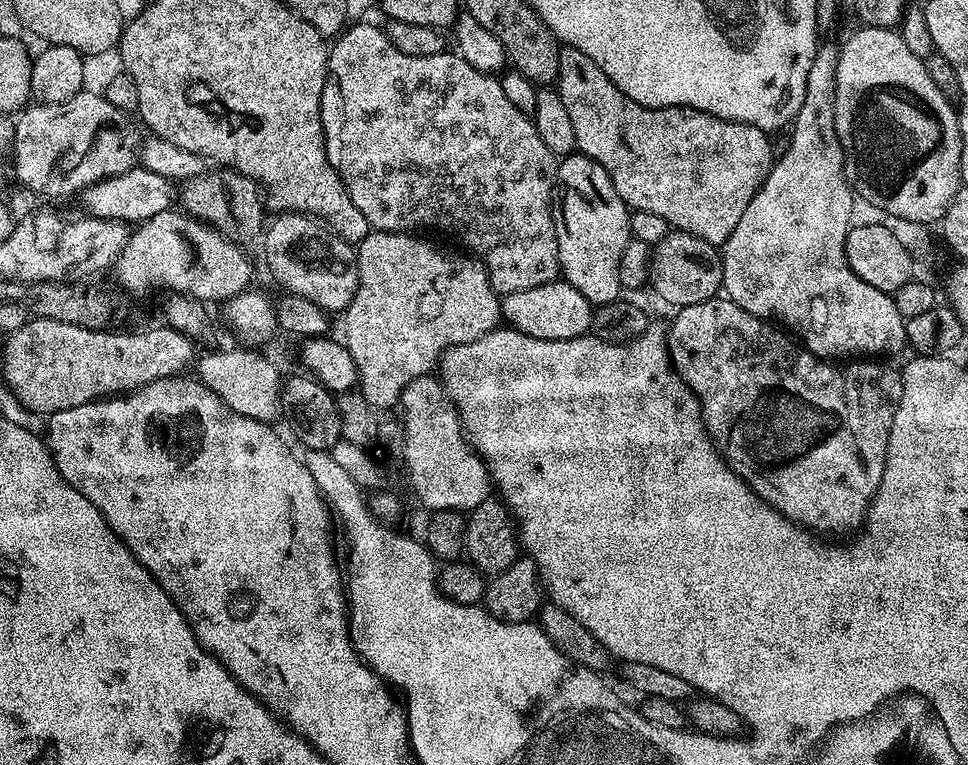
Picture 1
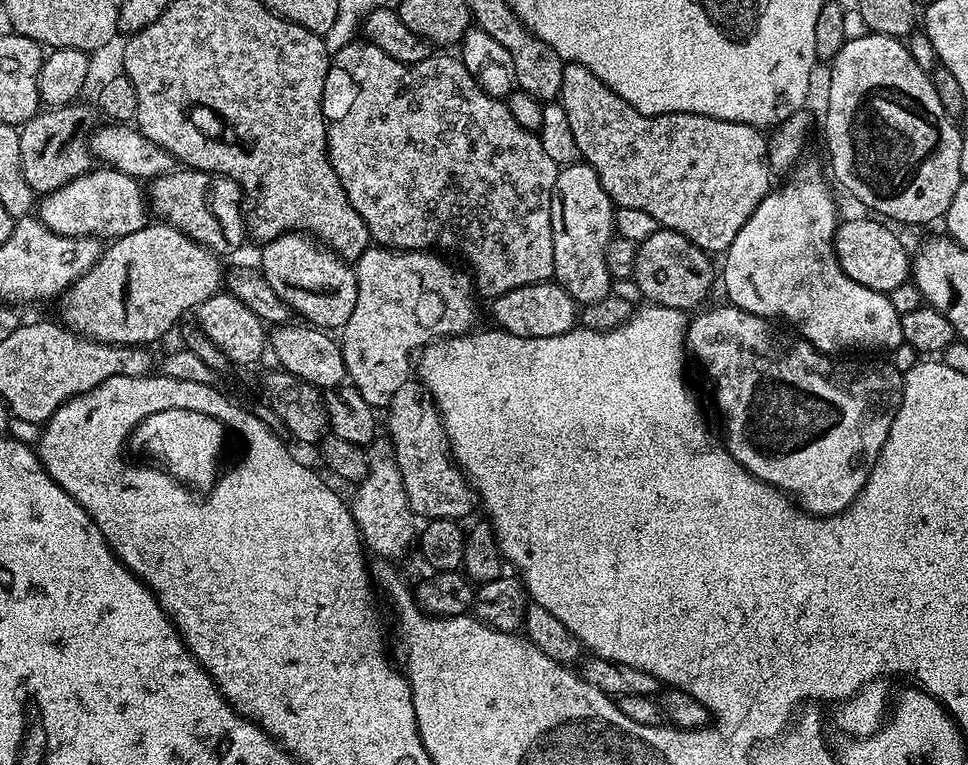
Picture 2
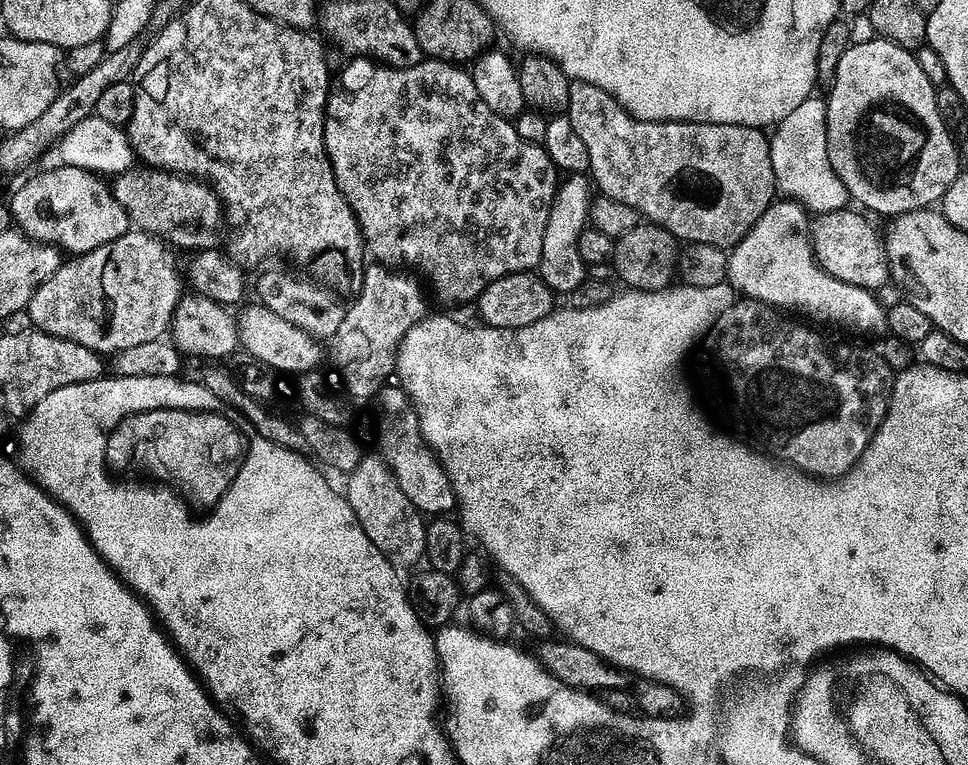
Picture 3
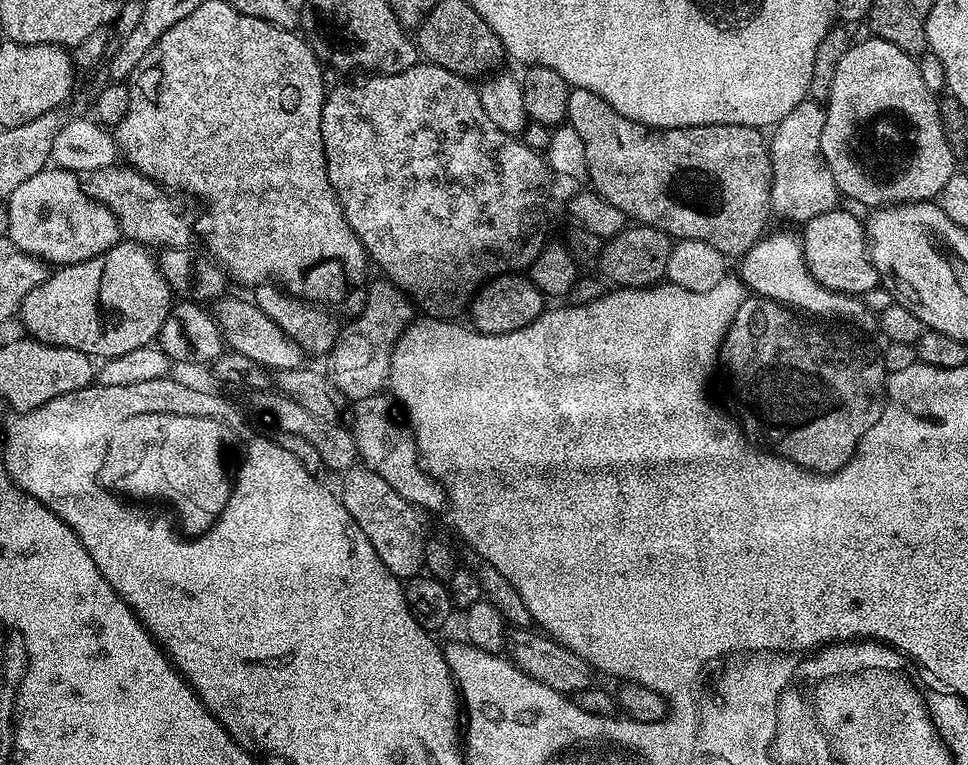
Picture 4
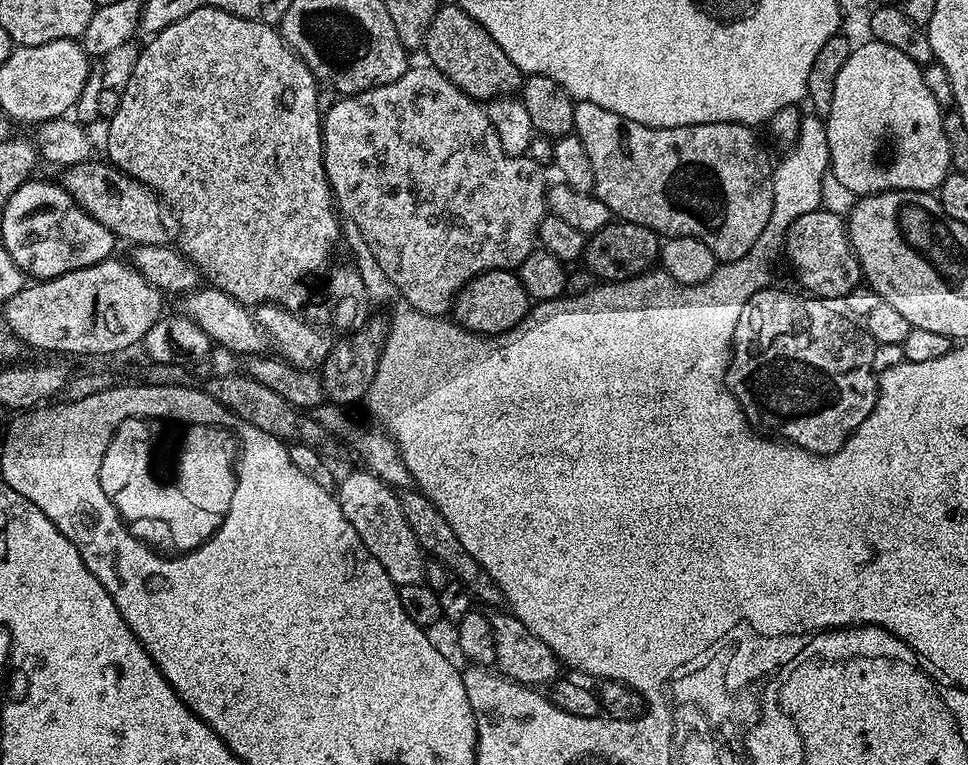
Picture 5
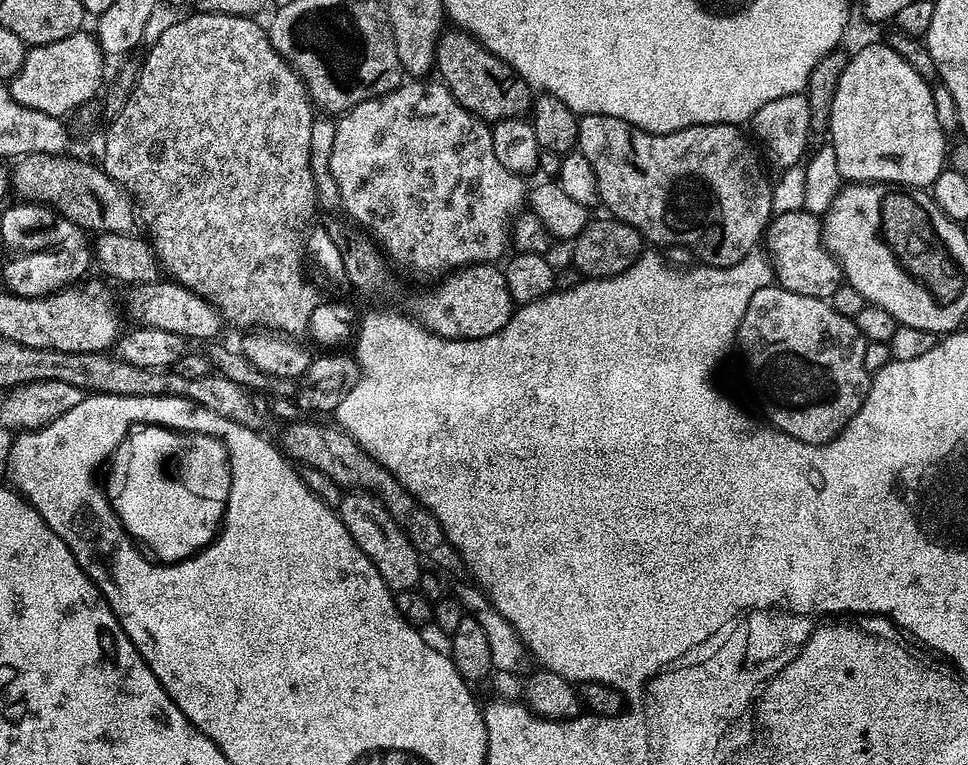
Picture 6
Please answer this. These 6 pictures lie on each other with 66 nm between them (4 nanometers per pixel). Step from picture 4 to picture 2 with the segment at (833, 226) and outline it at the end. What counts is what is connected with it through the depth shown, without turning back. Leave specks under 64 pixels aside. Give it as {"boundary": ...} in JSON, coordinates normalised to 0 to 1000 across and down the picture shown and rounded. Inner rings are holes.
{"boundary":[[[905,285],[897,286],[901,288],[876,288],[873,293],[871,289],[871,292],[865,297],[862,315],[864,336],[870,348],[870,353],[872,353],[878,363],[882,363],[882,369],[890,369],[890,374],[899,374],[899,379],[918,383],[924,379],[924,374],[932,374],[933,371],[939,370],[940,329],[934,325],[933,316],[917,299],[920,297],[918,297],[916,292],[910,290]]]}

